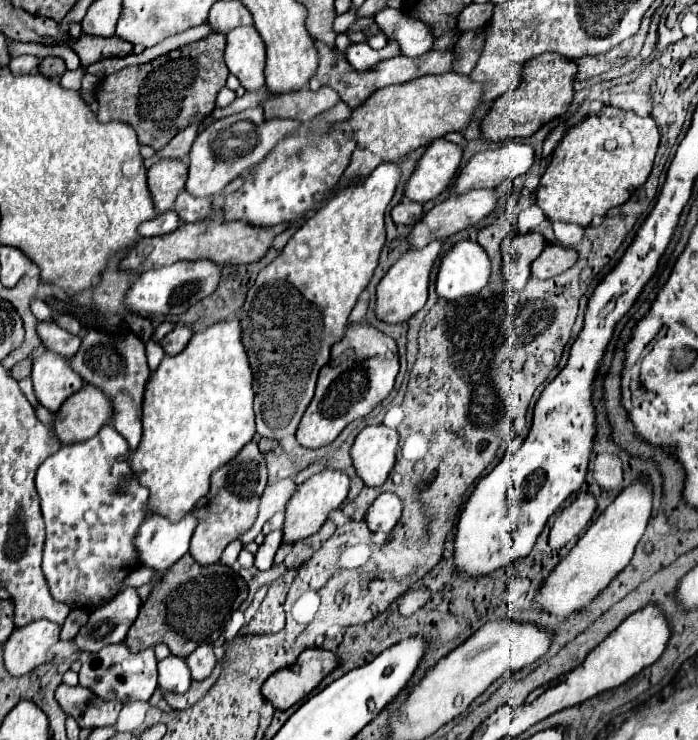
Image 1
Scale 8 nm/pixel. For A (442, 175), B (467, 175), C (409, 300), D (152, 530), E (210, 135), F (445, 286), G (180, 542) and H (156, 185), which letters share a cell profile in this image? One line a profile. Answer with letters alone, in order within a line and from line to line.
A
B
C
D G
E
F
H

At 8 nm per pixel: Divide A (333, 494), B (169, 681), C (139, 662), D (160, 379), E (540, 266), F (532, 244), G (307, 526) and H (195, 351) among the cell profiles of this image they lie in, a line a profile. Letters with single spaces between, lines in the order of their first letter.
A G
B
C
D H
E
F

